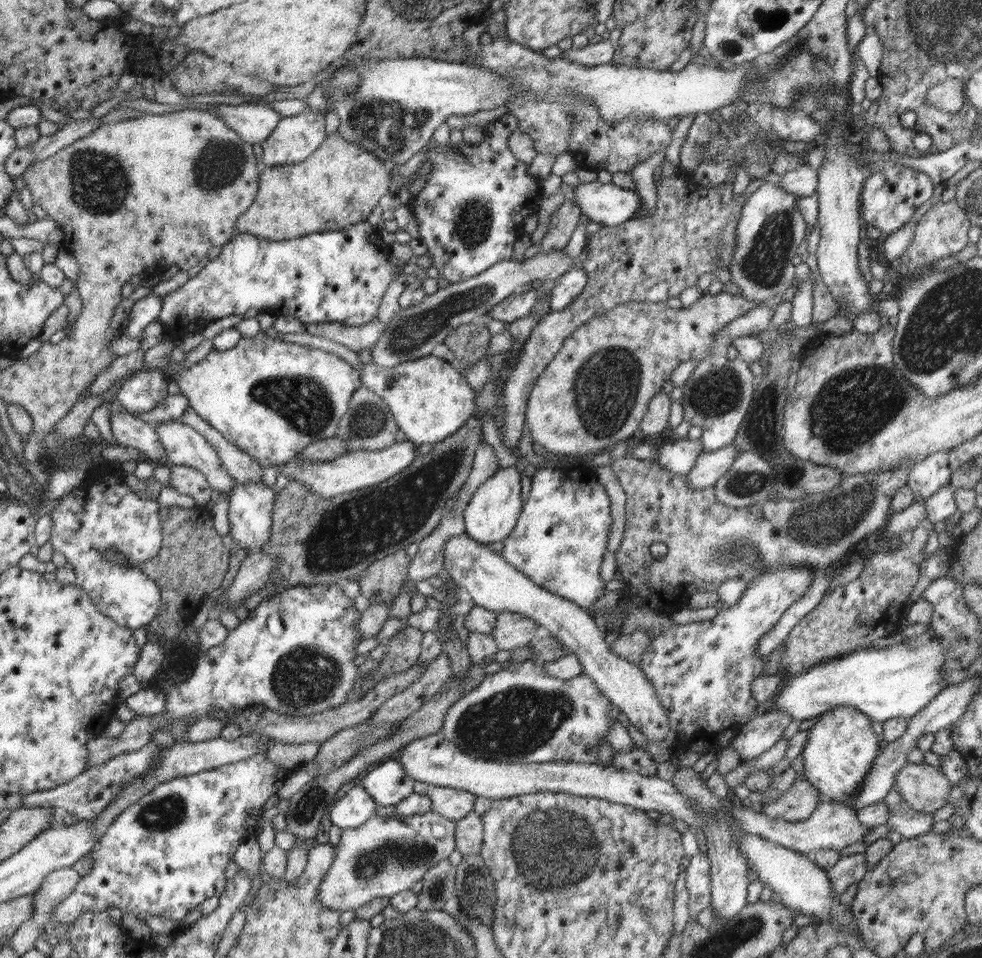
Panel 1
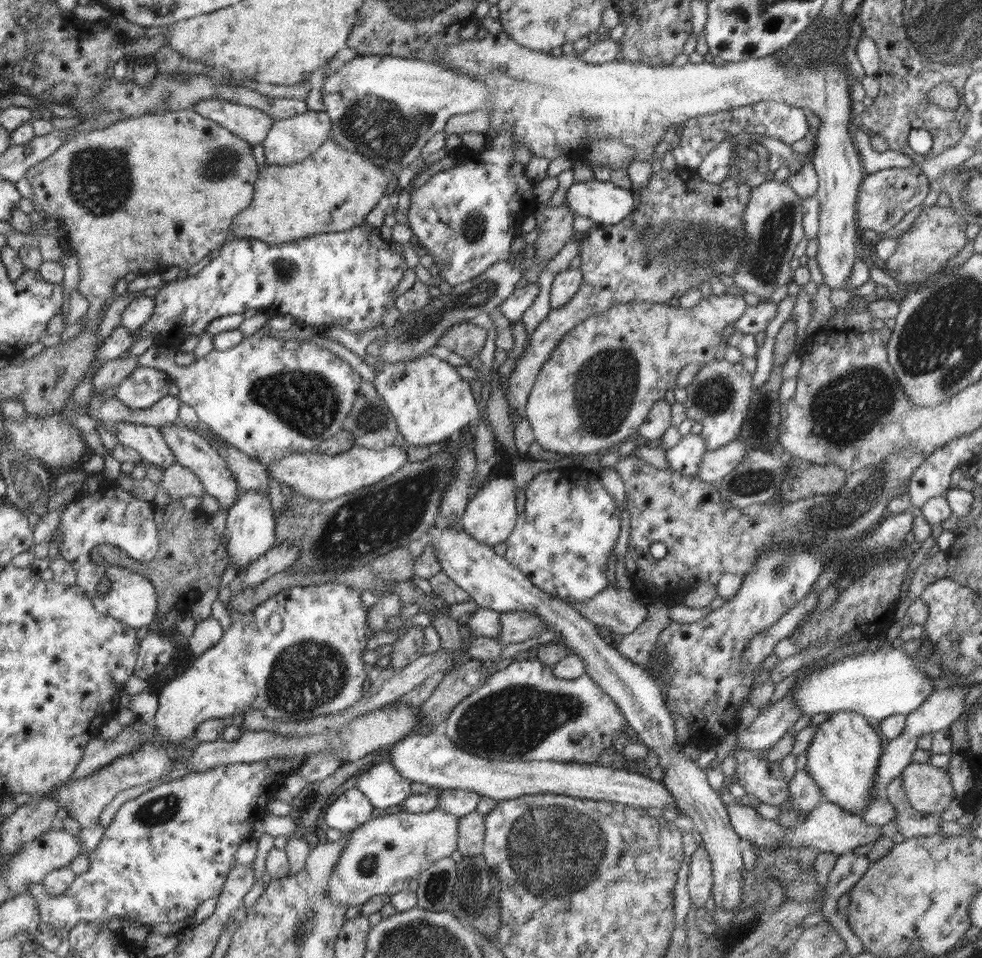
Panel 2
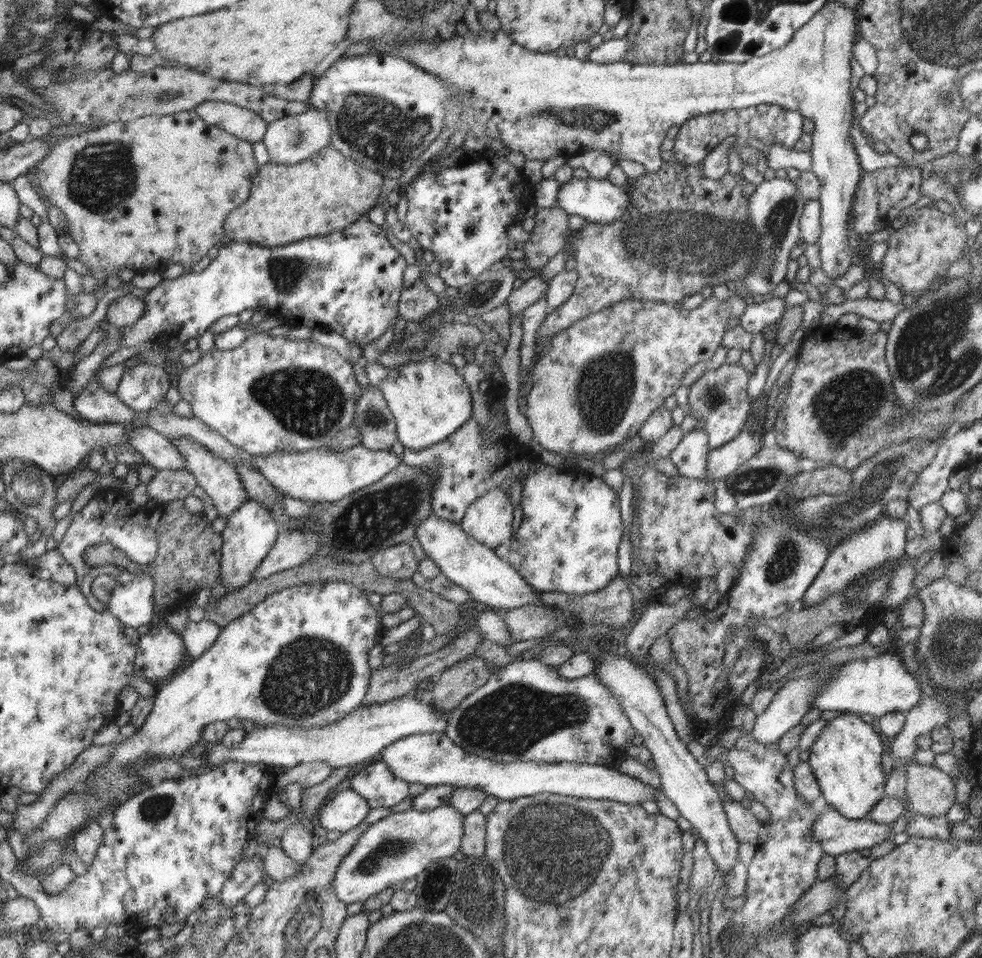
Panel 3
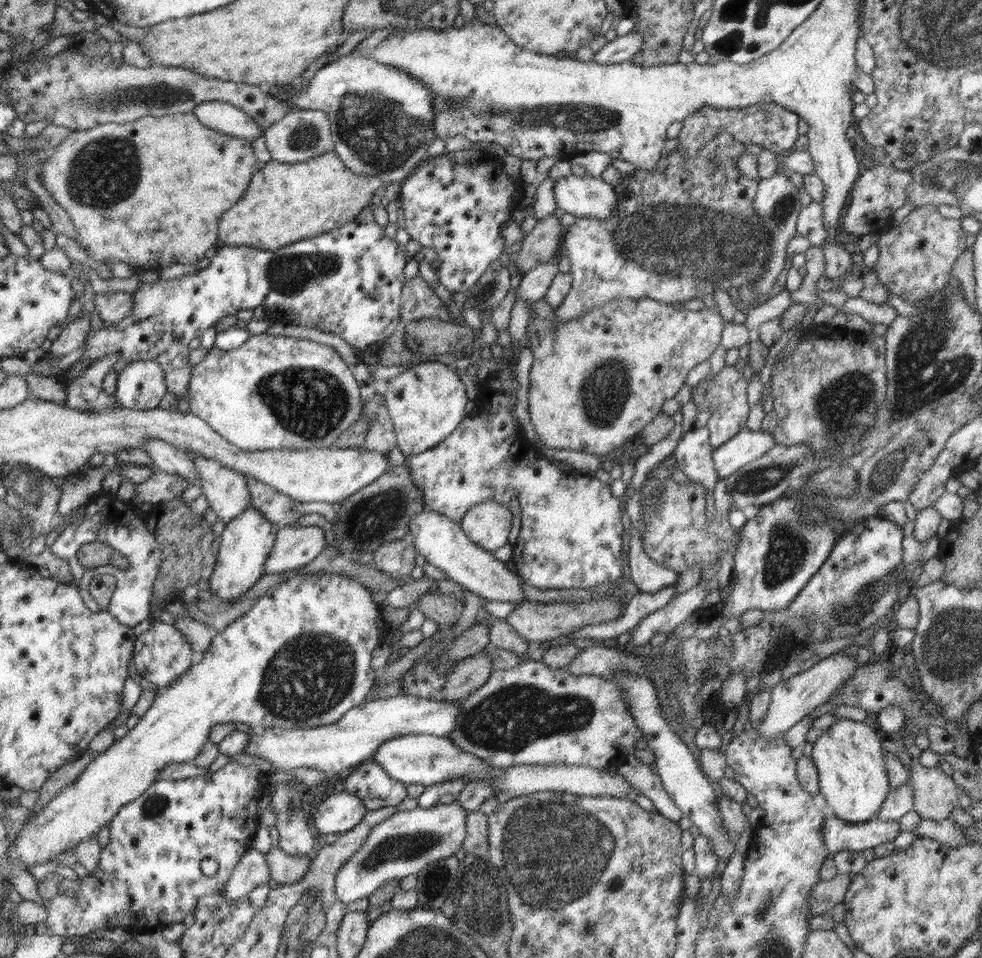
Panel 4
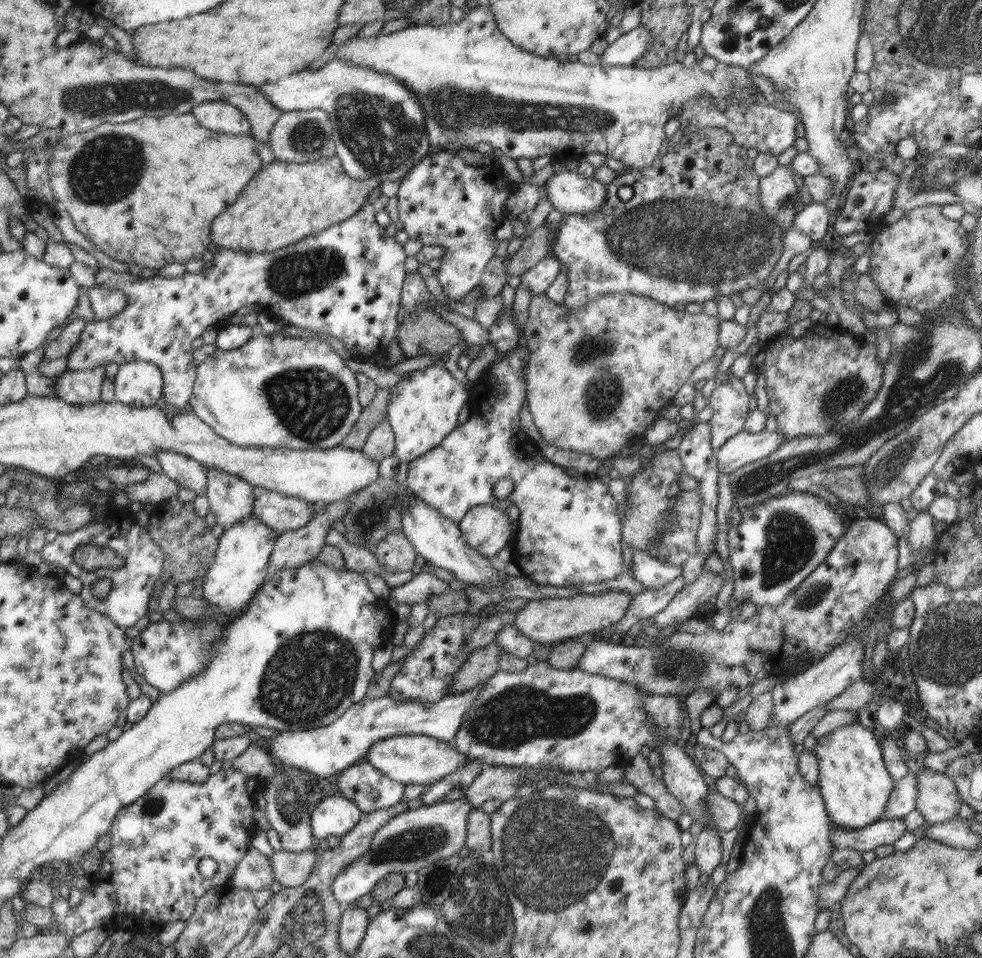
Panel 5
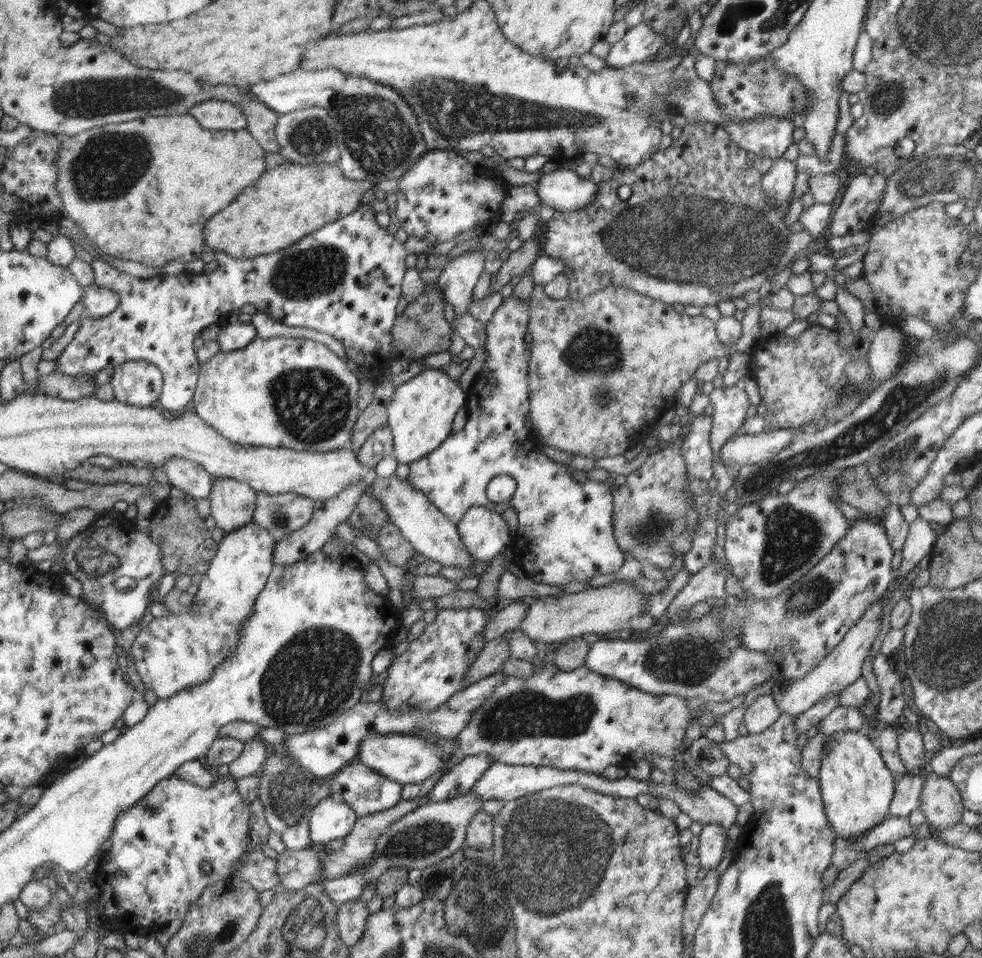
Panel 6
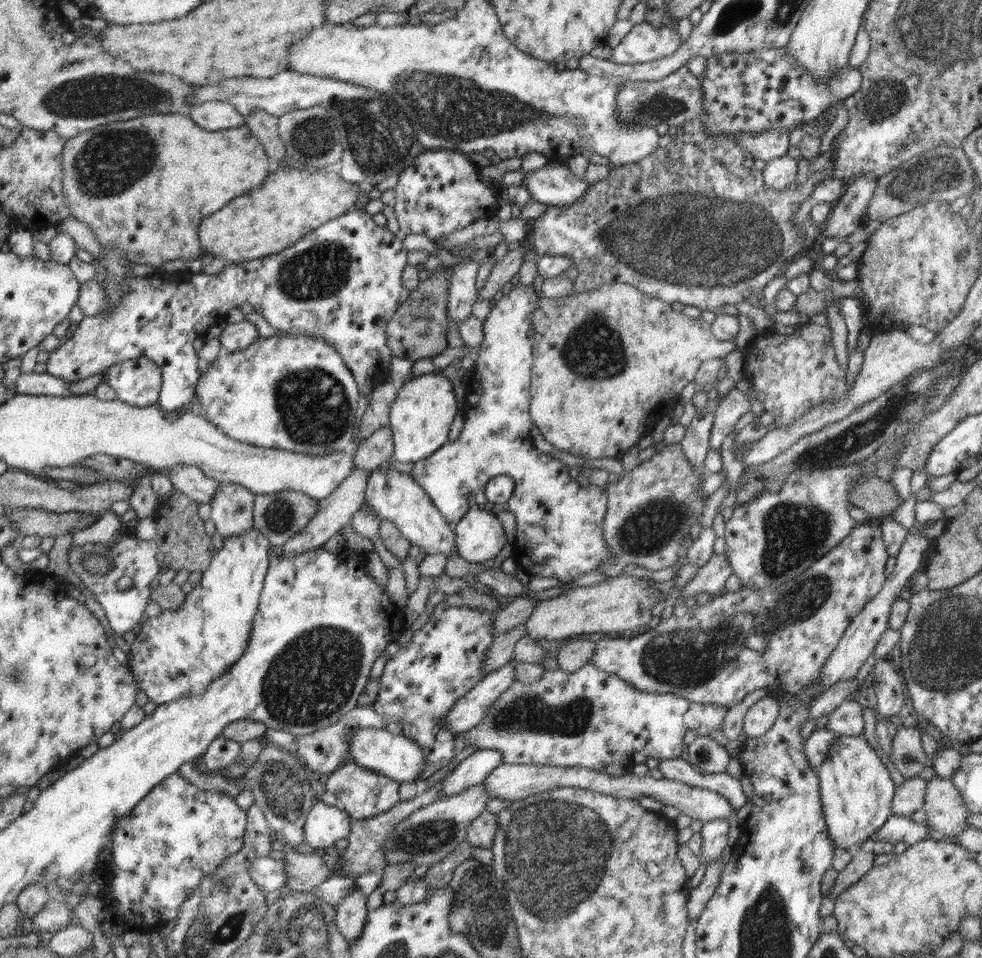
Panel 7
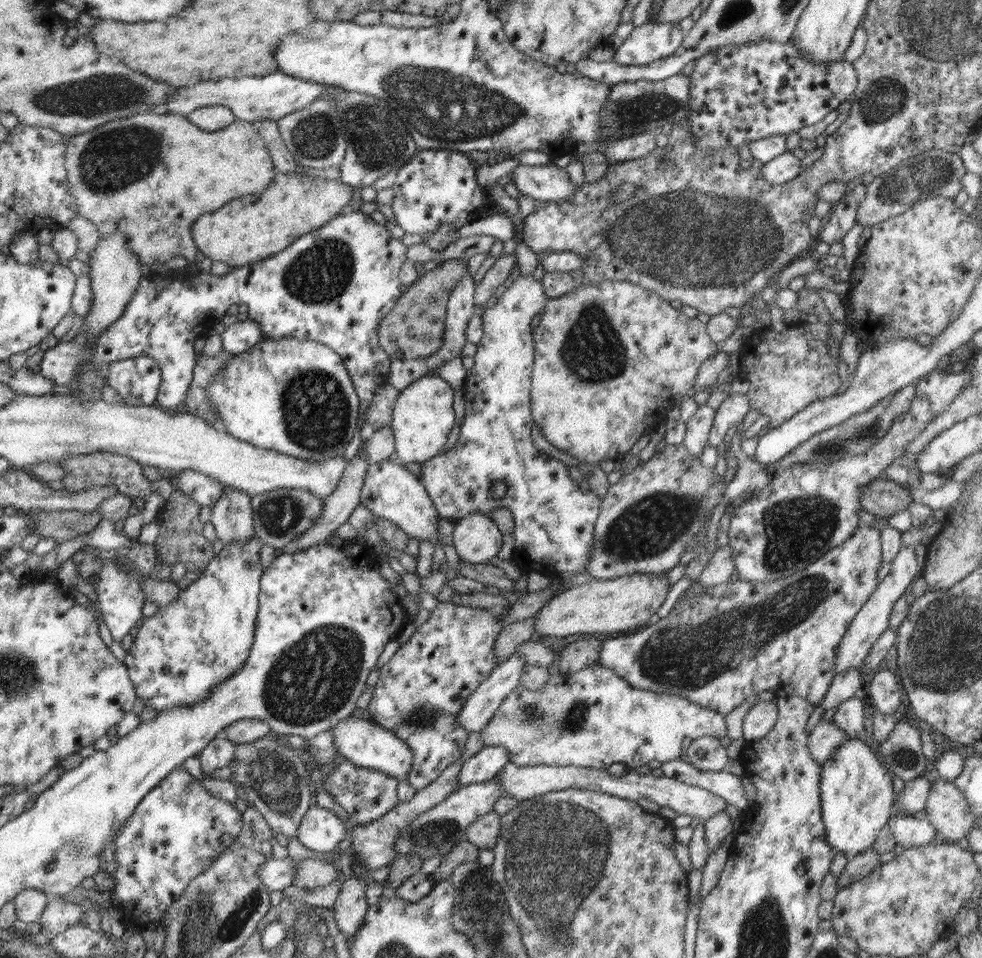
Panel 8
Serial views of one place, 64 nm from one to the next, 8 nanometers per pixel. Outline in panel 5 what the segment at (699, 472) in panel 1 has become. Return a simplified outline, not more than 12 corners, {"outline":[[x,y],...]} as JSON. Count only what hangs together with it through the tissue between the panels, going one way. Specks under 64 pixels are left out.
{"outline":[[742,430],[715,451],[728,475],[768,458],[782,443],[778,431]]}

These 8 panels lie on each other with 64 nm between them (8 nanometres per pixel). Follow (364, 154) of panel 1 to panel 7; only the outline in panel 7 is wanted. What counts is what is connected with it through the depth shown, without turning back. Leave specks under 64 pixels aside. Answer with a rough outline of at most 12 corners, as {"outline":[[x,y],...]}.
{"outline":[[274,167],[198,225],[204,253],[280,252],[353,210],[336,167]]}

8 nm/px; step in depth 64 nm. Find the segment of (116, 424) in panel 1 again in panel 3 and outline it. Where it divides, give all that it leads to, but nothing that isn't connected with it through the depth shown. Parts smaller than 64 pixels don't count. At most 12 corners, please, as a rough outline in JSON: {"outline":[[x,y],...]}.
{"outline":[[149,426],[129,430],[129,442],[158,471],[187,464],[169,438]]}

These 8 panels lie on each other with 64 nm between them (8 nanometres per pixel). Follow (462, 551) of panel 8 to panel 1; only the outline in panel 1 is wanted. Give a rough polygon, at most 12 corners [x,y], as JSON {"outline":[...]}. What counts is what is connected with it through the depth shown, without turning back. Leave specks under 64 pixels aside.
{"outline":[[516,466],[500,468],[464,509],[465,533],[503,540],[522,516]]}

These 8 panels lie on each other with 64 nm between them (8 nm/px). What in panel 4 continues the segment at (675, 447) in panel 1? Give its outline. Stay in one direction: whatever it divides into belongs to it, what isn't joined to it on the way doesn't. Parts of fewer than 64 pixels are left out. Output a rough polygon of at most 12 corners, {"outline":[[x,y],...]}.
{"outline":[[707,427],[684,433],[673,453],[677,468],[705,488],[706,514],[717,511]]}

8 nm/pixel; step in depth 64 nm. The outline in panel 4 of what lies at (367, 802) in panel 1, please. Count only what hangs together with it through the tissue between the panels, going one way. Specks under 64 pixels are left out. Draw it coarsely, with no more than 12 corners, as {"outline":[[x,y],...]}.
{"outline":[[342,791],[315,806],[311,826],[320,840],[357,826],[360,797]]}

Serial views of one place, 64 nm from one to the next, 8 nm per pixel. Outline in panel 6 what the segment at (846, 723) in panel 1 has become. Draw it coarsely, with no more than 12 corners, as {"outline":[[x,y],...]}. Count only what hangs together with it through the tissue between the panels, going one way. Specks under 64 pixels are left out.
{"outline":[[861,730],[825,736],[817,776],[844,844],[889,814],[895,777]]}

